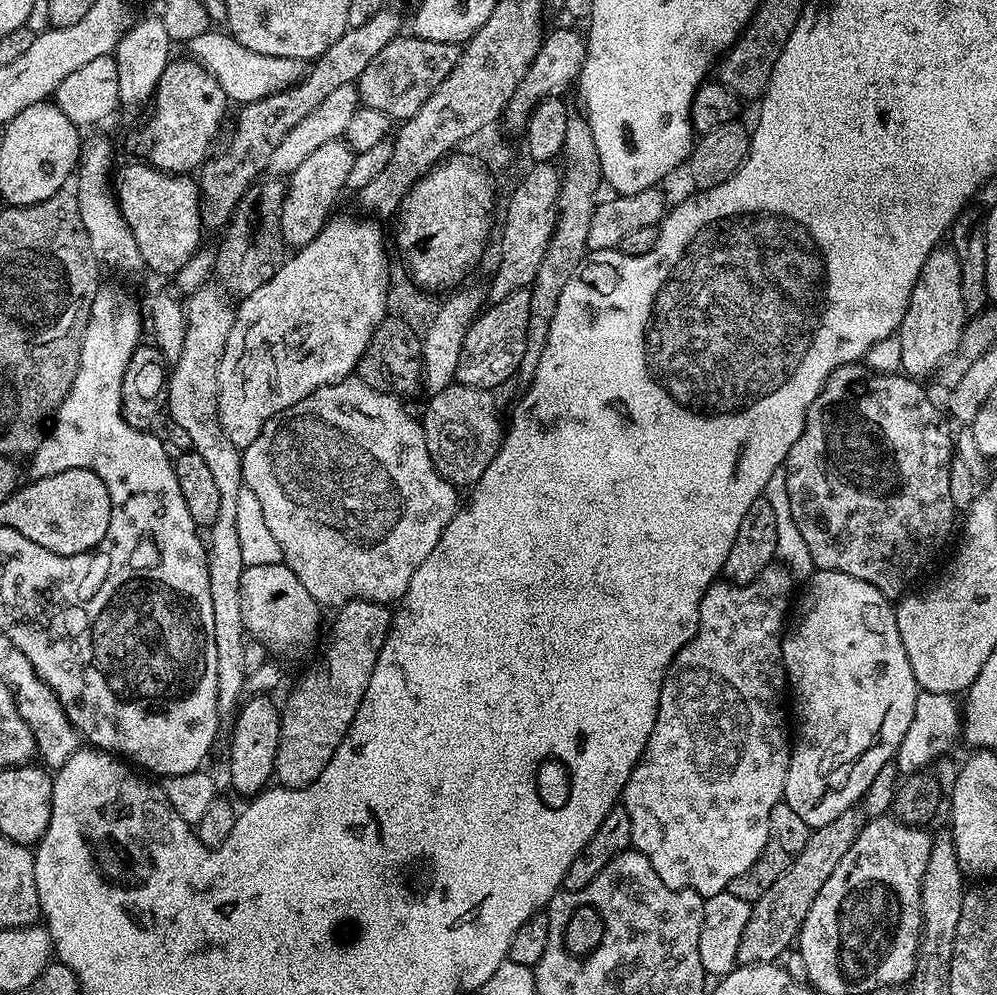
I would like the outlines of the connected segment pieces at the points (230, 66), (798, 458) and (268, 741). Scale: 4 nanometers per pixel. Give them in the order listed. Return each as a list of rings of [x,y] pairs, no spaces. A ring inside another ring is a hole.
[[[209,30],[198,34],[198,38],[187,41],[186,48],[192,51],[189,52],[191,59],[198,61],[206,71],[214,74],[214,78],[218,78],[229,101],[236,103],[237,100],[237,105],[240,106],[258,102],[270,94],[286,90],[291,84],[297,84],[304,77],[305,61],[254,54],[254,50],[246,50],[246,46],[238,43],[231,34],[221,32]]]
[[[860,362],[835,368],[828,375],[828,381],[824,383],[818,398],[814,398],[814,402],[808,407],[802,434],[798,442],[790,446],[790,454],[782,465],[786,474],[786,489],[790,498],[791,513],[803,541],[809,547],[815,567],[838,570],[842,574],[850,574],[850,578],[870,582],[870,586],[874,586],[882,595],[889,598],[903,597],[909,591],[908,583],[935,558],[936,551],[947,542],[948,535],[952,532],[952,519],[957,519],[958,516],[954,502],[950,498],[950,474],[954,459],[952,432],[948,429],[950,420],[943,411],[940,413],[936,409],[935,402],[928,397],[927,390],[920,384],[923,383],[919,379],[903,374],[888,375],[871,371]]]
[[[268,694],[248,696],[239,705],[230,724],[232,741],[228,744],[228,776],[232,779],[233,790],[243,798],[264,791],[274,776],[274,758],[278,754],[280,737],[280,708],[272,699]]]

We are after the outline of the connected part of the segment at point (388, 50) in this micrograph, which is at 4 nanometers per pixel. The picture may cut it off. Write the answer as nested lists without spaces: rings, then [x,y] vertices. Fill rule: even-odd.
[[[414,34],[395,36],[386,47],[374,57],[374,62],[362,70],[358,81],[360,102],[365,108],[382,110],[382,114],[392,117],[393,121],[409,120],[418,110],[422,110],[422,102],[438,90],[442,82],[458,66],[462,48],[459,44],[446,42],[430,42],[418,38]]]

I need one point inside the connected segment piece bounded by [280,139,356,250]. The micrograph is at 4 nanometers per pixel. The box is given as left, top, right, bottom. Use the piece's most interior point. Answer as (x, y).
(312, 190)

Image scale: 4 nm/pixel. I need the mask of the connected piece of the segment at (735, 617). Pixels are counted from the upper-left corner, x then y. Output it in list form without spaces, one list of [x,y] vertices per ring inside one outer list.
[[[769,566],[762,570],[749,584],[717,582],[708,587],[700,603],[698,630],[690,643],[682,646],[682,650],[678,650],[678,654],[672,659],[672,665],[664,674],[654,730],[646,742],[646,750],[642,758],[634,766],[624,787],[622,807],[630,818],[631,847],[641,852],[650,862],[650,866],[654,866],[654,874],[658,874],[658,878],[662,878],[662,882],[666,882],[666,886],[670,886],[676,892],[689,888],[699,896],[707,898],[725,891],[728,884],[734,882],[734,878],[738,878],[738,874],[746,874],[746,870],[754,866],[754,858],[762,854],[762,846],[766,846],[766,838],[770,830],[770,810],[774,810],[774,806],[784,799],[786,770],[790,766],[792,750],[790,720],[786,715],[786,677],[780,642],[784,639],[786,617],[789,615],[790,601],[793,599],[794,579],[786,567],[776,567]]]

